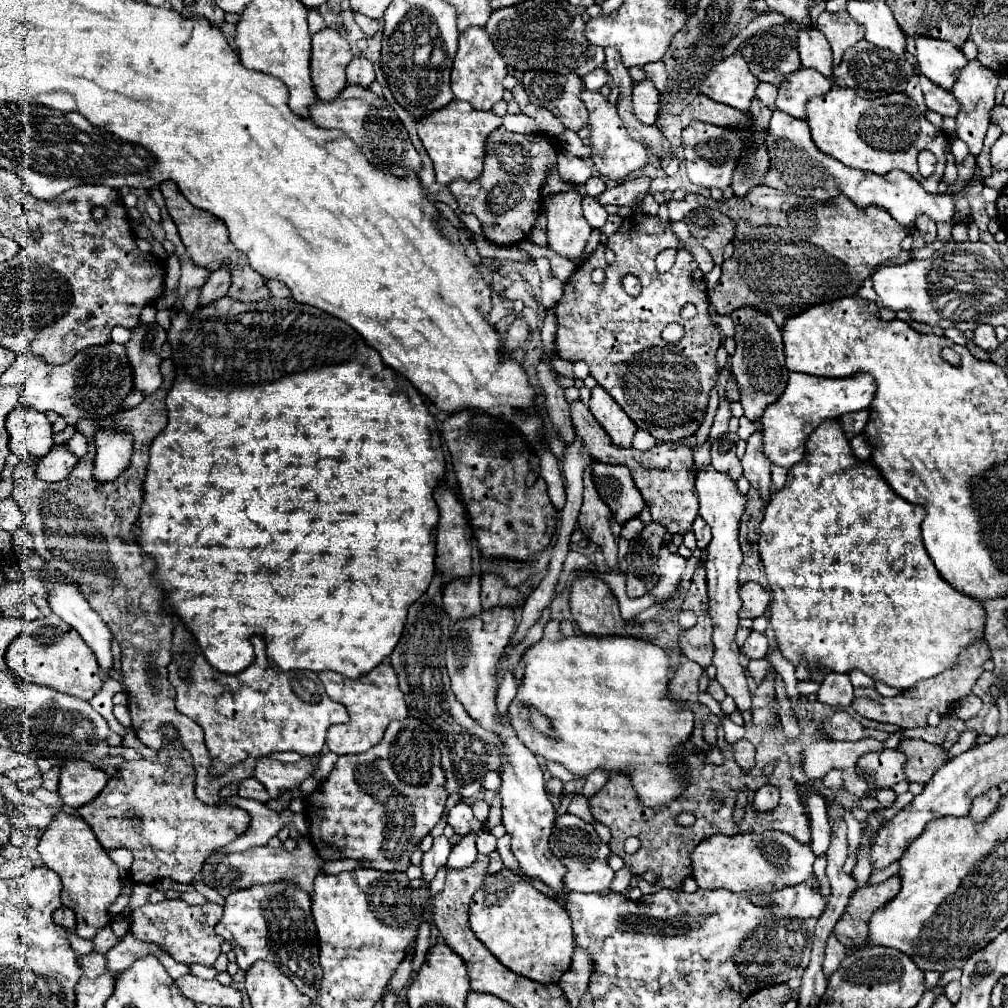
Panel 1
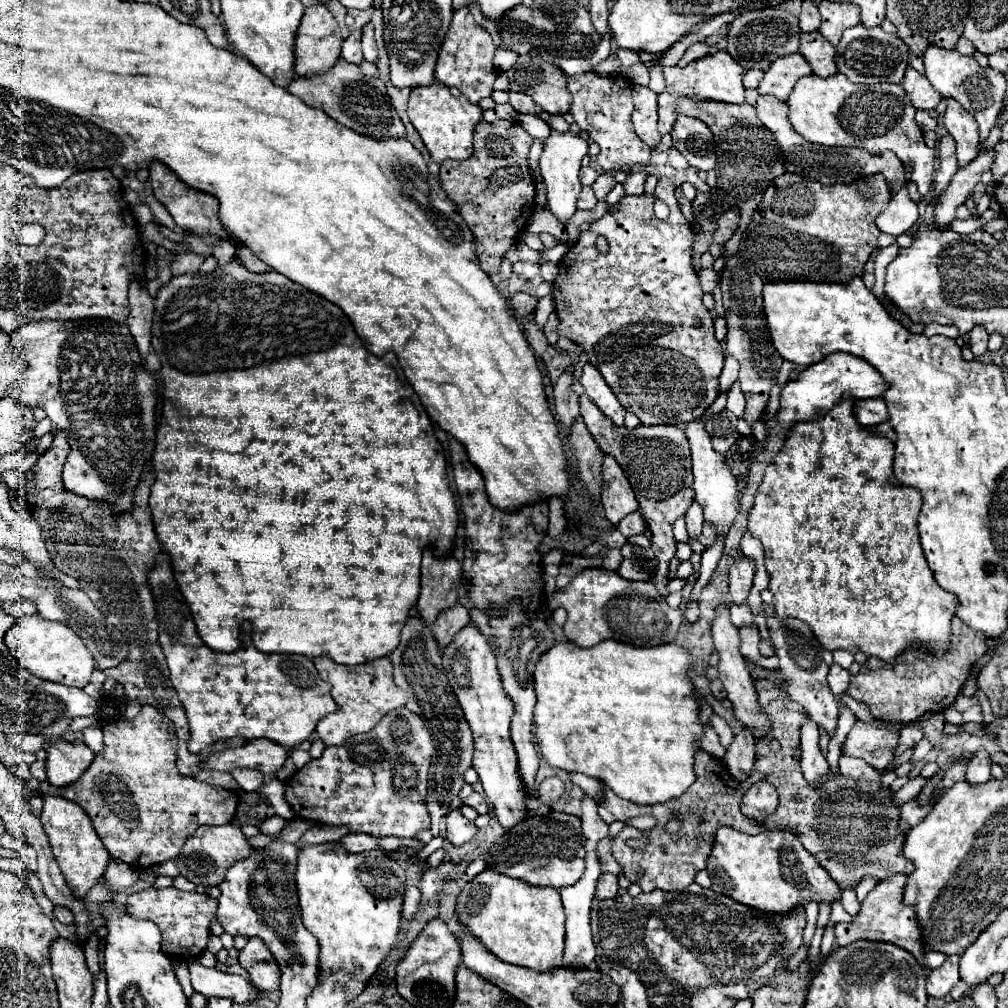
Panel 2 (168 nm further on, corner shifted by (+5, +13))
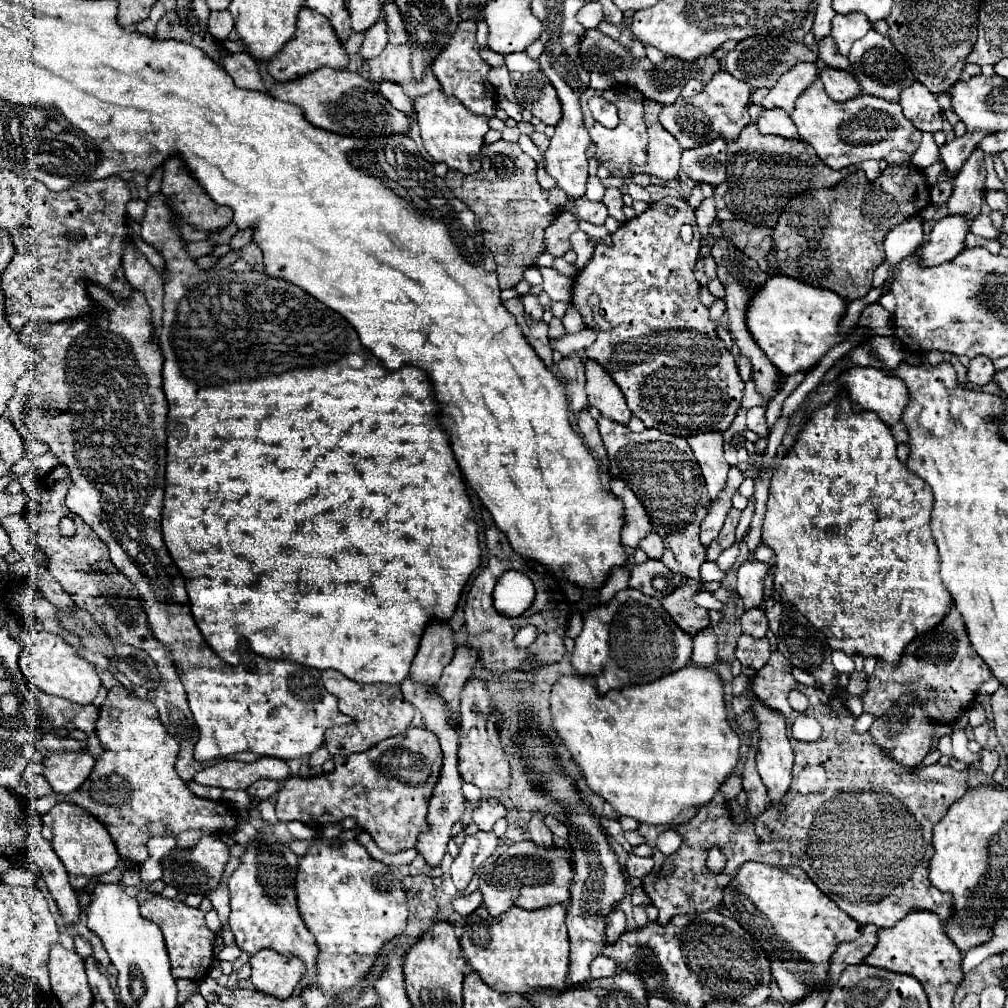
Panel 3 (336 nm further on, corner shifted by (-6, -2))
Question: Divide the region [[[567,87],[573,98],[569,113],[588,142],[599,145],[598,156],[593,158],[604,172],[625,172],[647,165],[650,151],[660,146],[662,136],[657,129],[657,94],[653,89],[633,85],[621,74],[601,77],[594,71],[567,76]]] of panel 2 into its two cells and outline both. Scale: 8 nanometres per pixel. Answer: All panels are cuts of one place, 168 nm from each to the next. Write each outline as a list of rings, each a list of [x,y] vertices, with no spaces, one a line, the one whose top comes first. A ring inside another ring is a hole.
[[[589,71],[567,76],[567,87],[573,98],[569,113],[573,115],[575,123],[580,126],[588,142],[599,145],[598,156],[593,158],[604,172],[625,172],[626,169],[632,170],[633,167],[647,165],[653,148],[645,145],[633,128],[633,83],[629,78],[621,74],[601,77],[594,71]]]
[[[633,85],[631,94],[634,106],[631,119],[637,137],[649,148],[660,146],[662,134],[657,129],[657,94],[645,85]]]

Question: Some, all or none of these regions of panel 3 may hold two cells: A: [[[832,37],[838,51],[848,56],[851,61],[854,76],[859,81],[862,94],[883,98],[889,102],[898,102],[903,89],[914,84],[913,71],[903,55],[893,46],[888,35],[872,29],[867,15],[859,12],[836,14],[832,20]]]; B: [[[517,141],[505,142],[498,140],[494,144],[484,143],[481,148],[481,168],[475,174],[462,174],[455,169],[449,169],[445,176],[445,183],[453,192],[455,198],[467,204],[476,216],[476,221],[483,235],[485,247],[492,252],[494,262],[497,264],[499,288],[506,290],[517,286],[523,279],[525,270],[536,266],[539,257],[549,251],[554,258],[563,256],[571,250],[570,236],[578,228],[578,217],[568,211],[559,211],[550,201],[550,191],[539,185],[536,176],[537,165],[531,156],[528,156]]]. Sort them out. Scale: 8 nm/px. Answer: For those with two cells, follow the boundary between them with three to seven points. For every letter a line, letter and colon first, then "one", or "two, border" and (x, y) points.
A: two, border (871, 28), (851, 46), (848, 55)
B: two, border (560, 212), (544, 230), (547, 250)

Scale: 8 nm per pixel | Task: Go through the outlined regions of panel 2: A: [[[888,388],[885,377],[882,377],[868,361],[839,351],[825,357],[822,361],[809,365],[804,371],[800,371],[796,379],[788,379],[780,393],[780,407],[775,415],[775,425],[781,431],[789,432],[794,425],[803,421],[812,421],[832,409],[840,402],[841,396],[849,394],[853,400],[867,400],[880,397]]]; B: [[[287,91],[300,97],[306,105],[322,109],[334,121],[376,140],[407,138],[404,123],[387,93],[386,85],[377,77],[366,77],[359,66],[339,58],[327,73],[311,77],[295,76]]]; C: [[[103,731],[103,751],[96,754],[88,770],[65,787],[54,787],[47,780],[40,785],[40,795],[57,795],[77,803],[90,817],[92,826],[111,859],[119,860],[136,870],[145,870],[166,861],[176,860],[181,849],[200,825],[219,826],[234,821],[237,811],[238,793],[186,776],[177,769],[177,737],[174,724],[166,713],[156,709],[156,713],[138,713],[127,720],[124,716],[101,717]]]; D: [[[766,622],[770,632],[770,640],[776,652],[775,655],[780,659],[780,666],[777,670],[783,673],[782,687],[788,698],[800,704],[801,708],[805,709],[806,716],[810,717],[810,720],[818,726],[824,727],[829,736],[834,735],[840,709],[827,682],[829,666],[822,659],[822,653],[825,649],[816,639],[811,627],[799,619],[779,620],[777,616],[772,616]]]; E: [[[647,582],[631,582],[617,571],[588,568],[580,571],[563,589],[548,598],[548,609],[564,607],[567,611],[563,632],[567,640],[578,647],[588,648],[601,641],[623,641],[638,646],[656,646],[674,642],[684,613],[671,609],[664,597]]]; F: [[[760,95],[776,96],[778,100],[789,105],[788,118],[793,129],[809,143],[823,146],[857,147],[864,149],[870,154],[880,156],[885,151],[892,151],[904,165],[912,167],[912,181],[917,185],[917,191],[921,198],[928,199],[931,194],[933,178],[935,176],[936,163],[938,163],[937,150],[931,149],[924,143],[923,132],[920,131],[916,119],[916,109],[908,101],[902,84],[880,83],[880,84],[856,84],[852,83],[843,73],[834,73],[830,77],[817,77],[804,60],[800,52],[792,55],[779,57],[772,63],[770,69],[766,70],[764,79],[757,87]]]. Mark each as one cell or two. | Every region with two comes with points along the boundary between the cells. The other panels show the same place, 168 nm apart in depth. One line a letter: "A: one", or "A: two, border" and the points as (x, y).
A: one
B: one
C: one
D: one
E: one
F: two, border (812, 74), (802, 76), (795, 83), (786, 101)

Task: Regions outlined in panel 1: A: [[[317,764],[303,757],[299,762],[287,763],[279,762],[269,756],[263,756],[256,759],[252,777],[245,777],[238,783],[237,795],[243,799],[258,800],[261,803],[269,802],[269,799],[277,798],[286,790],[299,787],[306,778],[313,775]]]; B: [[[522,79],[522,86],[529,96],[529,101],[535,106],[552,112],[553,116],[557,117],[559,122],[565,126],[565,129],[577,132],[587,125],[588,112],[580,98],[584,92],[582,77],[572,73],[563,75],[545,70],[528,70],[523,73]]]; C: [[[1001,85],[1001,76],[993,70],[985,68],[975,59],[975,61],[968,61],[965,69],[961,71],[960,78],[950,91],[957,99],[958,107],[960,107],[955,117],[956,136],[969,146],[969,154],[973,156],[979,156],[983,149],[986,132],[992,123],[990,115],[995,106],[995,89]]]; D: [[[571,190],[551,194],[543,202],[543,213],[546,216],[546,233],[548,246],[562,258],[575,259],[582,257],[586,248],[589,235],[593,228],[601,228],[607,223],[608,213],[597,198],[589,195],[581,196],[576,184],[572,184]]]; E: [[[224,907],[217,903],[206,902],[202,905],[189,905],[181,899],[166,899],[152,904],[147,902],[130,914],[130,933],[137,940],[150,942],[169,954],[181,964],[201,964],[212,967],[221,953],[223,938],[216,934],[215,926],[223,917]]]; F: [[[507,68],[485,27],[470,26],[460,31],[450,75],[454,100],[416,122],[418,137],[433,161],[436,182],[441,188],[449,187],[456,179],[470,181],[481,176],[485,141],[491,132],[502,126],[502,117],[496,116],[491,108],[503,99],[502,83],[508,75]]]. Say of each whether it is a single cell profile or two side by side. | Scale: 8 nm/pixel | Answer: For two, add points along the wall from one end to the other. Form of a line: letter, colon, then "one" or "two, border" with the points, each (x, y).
A: two, border (252, 777), (266, 789), (270, 798)
B: one
C: one
D: two, border (583, 198), (581, 201), (582, 216), (592, 228)
E: one
F: two, border (454, 99), (464, 100), (478, 110), (490, 110)

